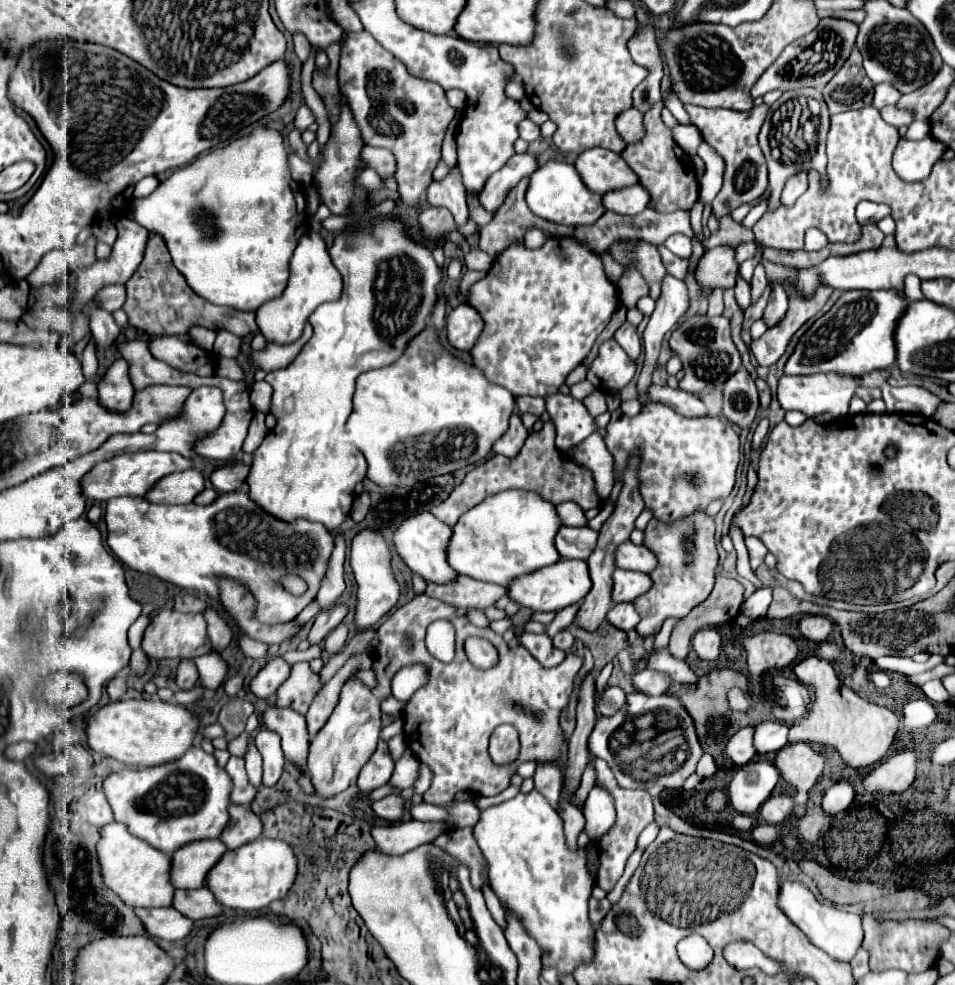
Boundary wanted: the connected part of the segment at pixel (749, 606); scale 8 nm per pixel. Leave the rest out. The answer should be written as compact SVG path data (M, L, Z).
M760 588L756 590L742 606L742 614L746 616L752 616L754 620L760 620L766 616L766 610L770 606L770 600L772 600L772 590L770 588Z

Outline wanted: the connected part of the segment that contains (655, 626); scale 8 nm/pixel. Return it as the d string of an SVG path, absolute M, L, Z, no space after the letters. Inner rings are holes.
M704 512L690 516L690 520L676 520L674 524L650 520L644 534L644 546L656 554L658 566L650 572L652 588L632 604L640 614L636 632L642 638L648 638L660 632L666 618L684 618L694 604L700 604L710 594L718 566L718 550L714 542L714 520Z

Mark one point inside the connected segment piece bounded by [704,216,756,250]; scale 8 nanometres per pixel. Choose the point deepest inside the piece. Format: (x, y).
(729, 232)

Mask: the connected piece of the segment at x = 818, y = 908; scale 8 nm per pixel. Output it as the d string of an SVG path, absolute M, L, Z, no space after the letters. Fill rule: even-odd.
M782 880L780 882L778 908L784 912L784 916L794 926L798 926L808 936L808 940L812 940L820 950L824 950L826 954L830 954L836 960L850 962L862 944L864 930L862 930L860 916L818 902L816 896L802 882L796 882L796 880Z

